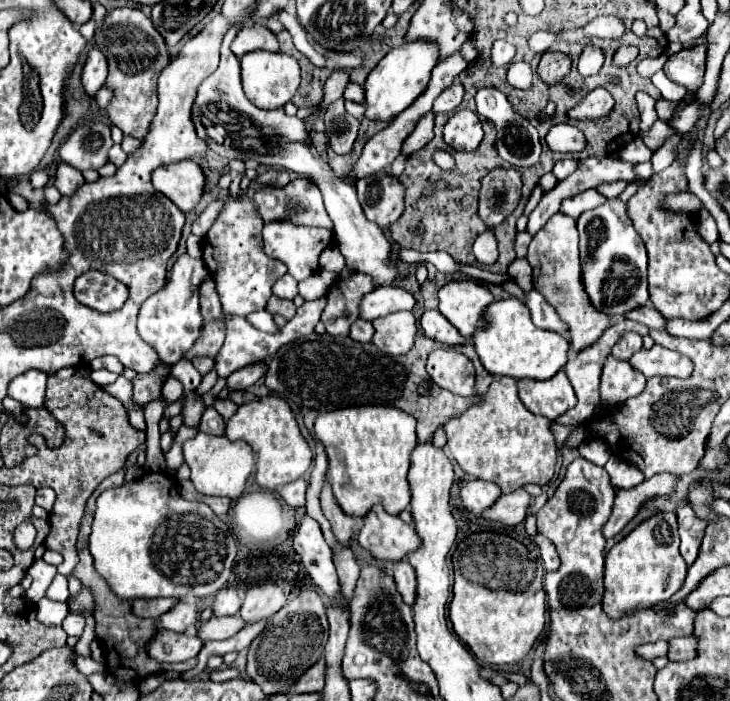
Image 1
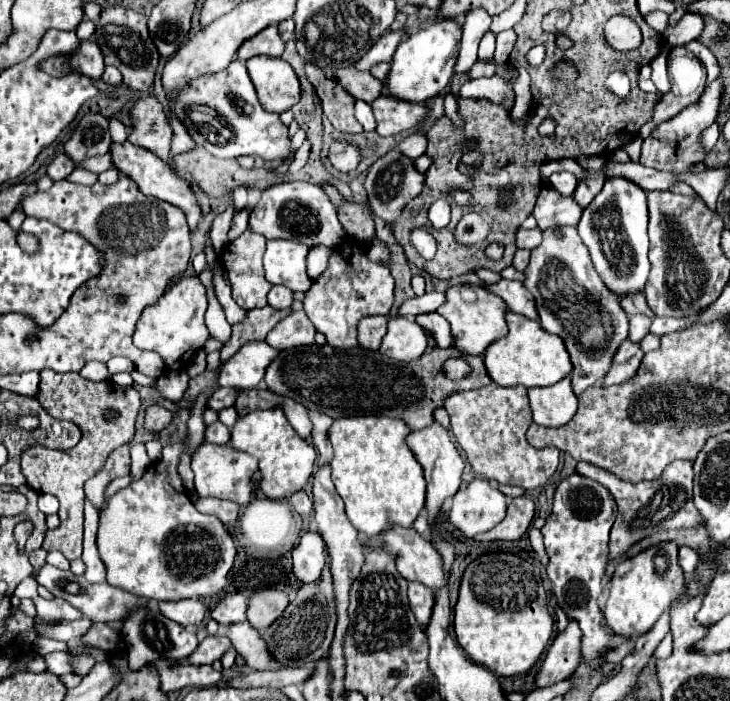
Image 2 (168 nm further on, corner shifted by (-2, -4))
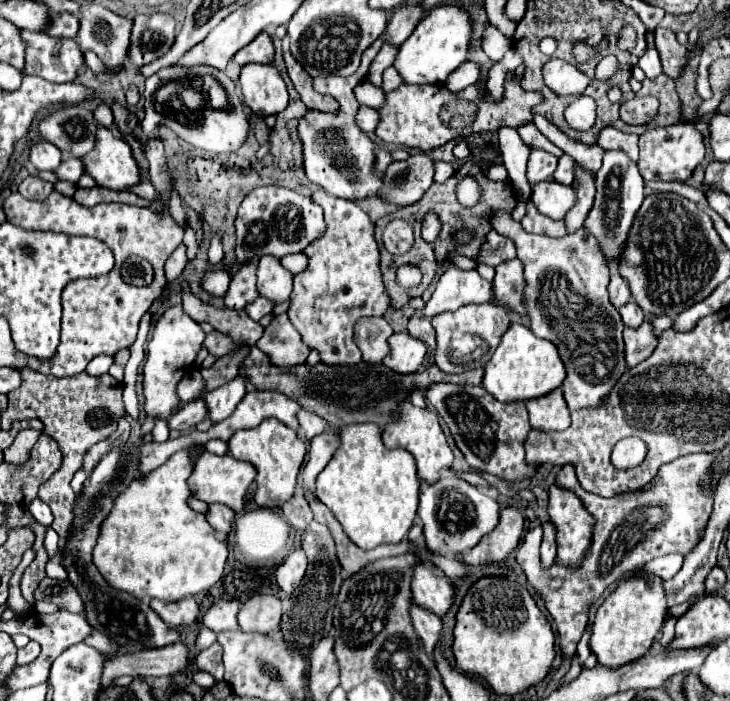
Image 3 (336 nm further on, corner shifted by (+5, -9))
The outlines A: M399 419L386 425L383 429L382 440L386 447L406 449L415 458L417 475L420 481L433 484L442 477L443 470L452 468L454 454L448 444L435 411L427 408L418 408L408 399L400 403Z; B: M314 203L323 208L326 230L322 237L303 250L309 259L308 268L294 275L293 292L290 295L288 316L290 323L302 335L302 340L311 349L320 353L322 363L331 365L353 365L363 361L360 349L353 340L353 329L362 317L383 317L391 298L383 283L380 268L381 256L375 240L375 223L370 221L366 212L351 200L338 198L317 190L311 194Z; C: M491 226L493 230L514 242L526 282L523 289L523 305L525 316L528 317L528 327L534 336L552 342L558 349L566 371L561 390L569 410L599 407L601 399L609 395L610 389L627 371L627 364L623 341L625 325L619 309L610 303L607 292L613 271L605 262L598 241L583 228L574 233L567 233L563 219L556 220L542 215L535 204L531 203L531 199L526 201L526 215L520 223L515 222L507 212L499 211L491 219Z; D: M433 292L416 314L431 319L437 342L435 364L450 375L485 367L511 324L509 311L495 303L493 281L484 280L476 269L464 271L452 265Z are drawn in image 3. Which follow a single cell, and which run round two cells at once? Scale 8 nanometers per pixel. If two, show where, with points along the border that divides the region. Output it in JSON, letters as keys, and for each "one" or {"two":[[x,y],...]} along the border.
{"A":"one","B":"one","C":{"two":[[519,224],[527,231],[533,233],[561,236],[566,232]]},"D":{"two":[[494,303],[466,303],[455,309],[433,315],[430,318]]}}

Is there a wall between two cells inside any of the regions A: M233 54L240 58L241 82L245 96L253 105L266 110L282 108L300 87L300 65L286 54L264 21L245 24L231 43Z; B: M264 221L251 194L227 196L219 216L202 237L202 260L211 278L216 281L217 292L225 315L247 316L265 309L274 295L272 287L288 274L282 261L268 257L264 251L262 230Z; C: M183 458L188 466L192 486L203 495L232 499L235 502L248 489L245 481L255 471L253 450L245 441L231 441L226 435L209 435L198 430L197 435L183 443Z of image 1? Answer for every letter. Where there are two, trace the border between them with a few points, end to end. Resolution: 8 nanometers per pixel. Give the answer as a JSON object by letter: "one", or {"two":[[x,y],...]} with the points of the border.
{"A":{"two":[[281,50],[256,49],[245,52],[239,57]]},"B":"one","C":"one"}

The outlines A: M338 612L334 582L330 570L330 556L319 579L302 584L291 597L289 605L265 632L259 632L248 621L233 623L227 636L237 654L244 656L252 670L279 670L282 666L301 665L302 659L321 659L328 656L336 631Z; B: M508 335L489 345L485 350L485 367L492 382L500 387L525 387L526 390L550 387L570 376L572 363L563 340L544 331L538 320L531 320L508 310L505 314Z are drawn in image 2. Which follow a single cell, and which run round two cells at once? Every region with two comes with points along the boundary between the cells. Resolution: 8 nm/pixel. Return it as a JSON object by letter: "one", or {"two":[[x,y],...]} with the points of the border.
{"A":{"two":[[263,633],[262,639],[267,650],[281,666]]},"B":"one"}

